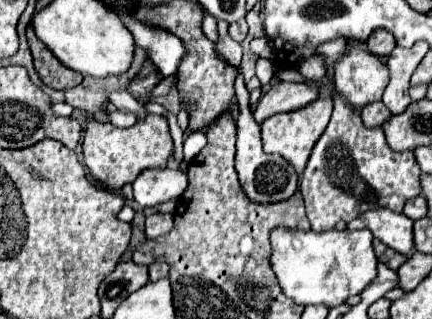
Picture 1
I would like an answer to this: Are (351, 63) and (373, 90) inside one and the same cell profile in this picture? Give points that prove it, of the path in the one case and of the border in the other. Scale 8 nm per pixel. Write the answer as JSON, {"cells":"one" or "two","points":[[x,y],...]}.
{"cells":"one","points":[[371,67]]}

